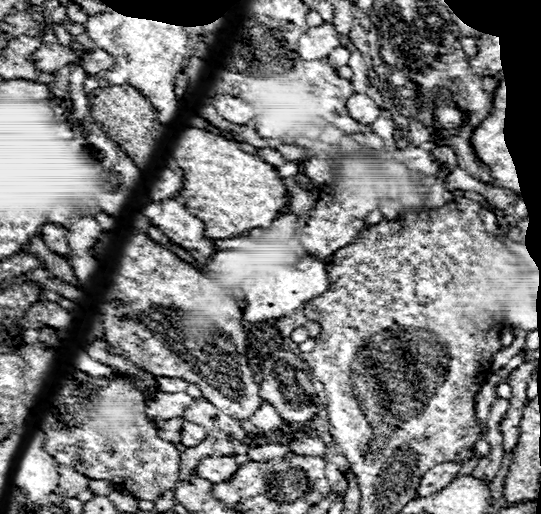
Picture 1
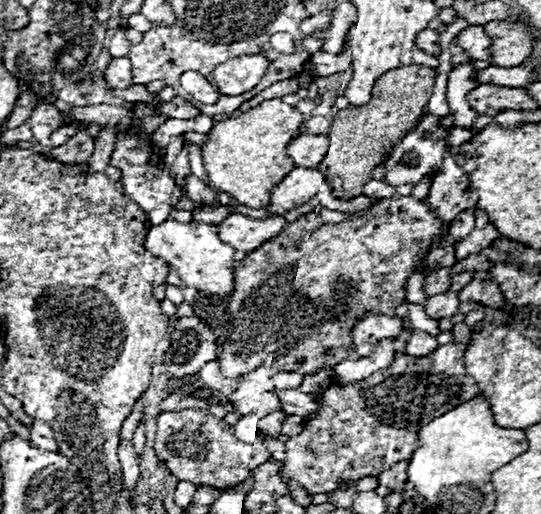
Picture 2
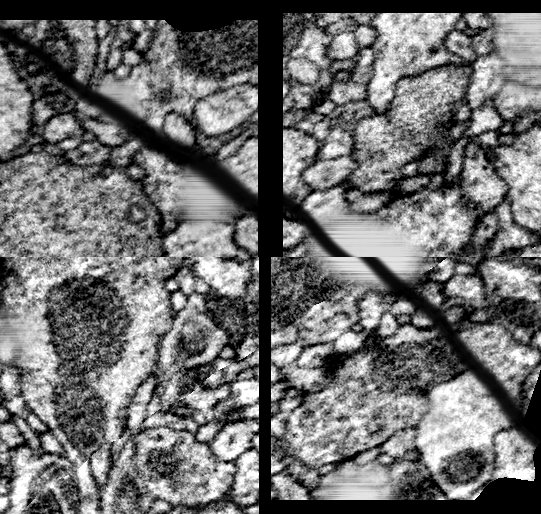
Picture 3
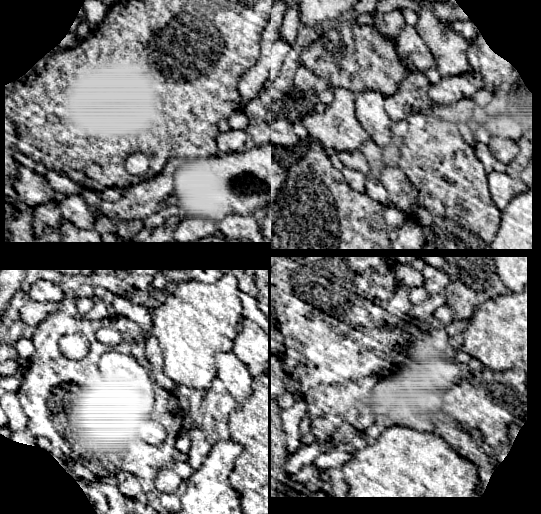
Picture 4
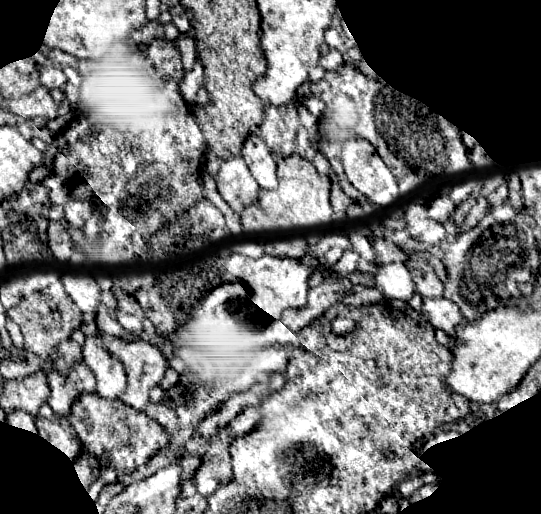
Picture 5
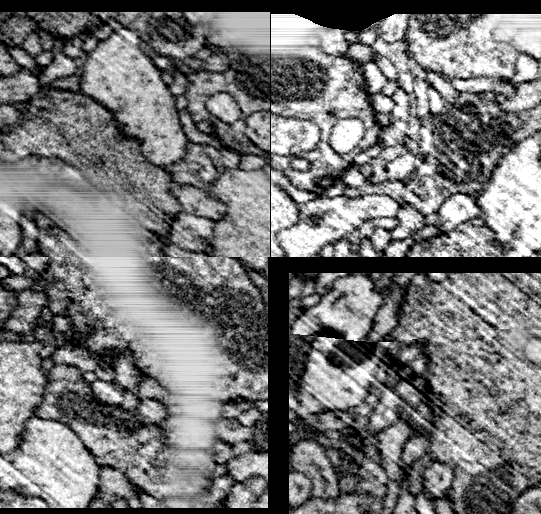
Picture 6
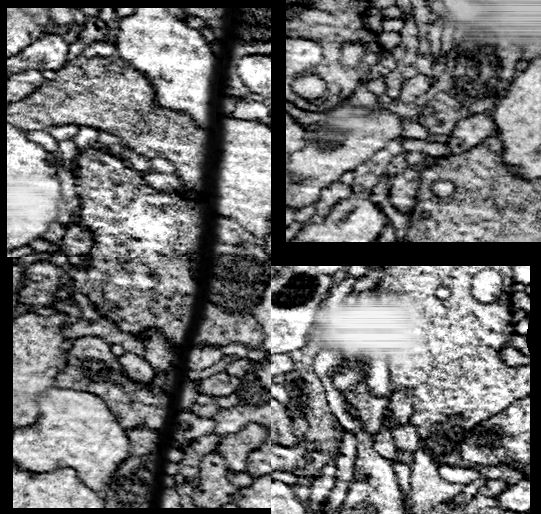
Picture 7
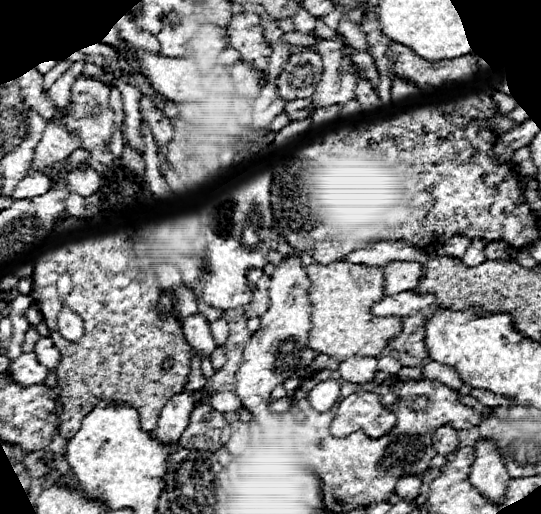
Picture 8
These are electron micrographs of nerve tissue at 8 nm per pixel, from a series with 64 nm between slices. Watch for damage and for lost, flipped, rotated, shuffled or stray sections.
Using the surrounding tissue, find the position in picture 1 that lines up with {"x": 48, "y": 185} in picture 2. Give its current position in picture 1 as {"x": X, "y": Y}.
{"x": 434, "y": 231}

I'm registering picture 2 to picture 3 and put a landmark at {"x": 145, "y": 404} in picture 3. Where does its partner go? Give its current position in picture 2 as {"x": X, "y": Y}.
{"x": 141, "y": 405}

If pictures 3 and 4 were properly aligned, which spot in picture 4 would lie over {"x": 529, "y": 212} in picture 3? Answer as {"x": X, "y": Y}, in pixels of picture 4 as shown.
{"x": 398, "y": 439}

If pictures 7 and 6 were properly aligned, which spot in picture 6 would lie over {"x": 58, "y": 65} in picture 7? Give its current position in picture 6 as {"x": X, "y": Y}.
{"x": 24, "y": 97}

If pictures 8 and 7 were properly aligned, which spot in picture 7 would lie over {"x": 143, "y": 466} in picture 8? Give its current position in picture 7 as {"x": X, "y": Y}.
{"x": 514, "y": 112}

